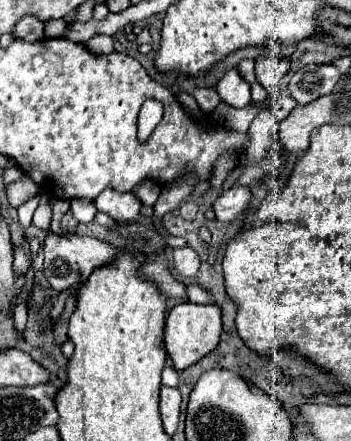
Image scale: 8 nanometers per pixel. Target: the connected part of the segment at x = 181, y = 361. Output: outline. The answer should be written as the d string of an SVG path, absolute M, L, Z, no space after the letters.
M177 304L165 322L165 350L177 370L185 370L217 348L221 336L221 308L217 304Z

